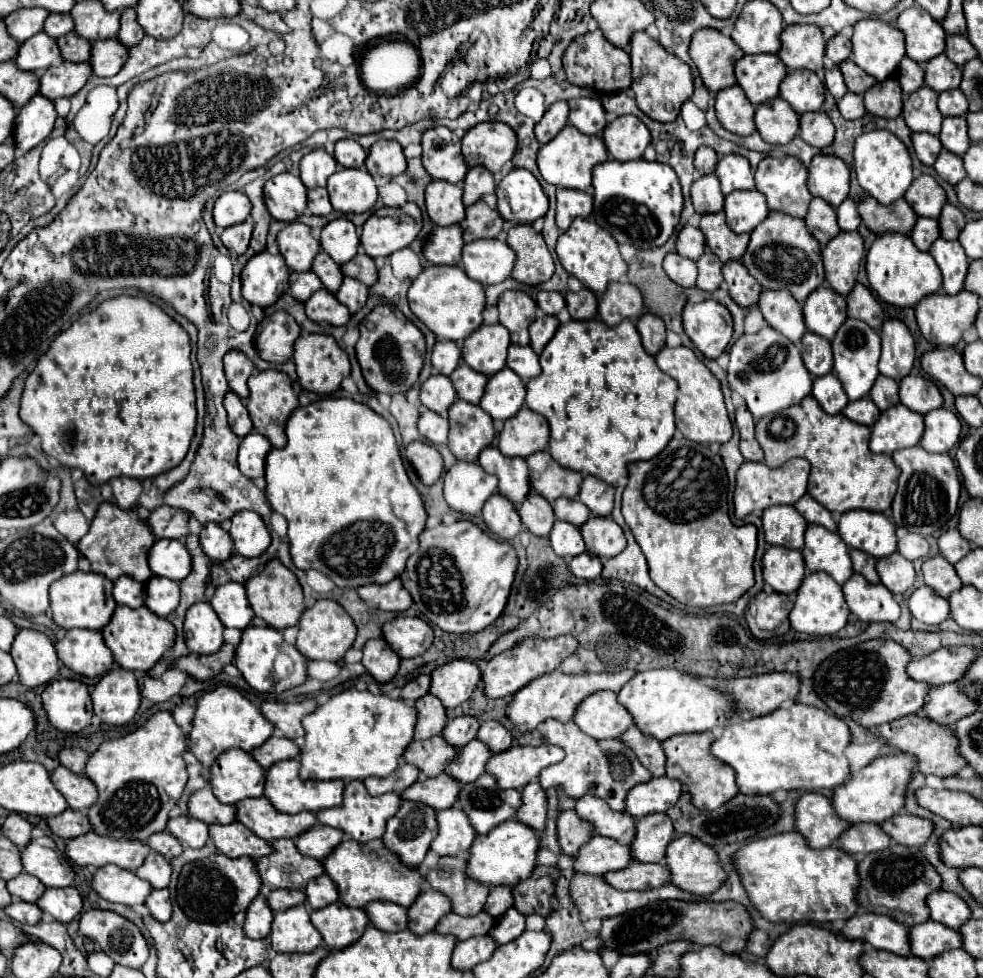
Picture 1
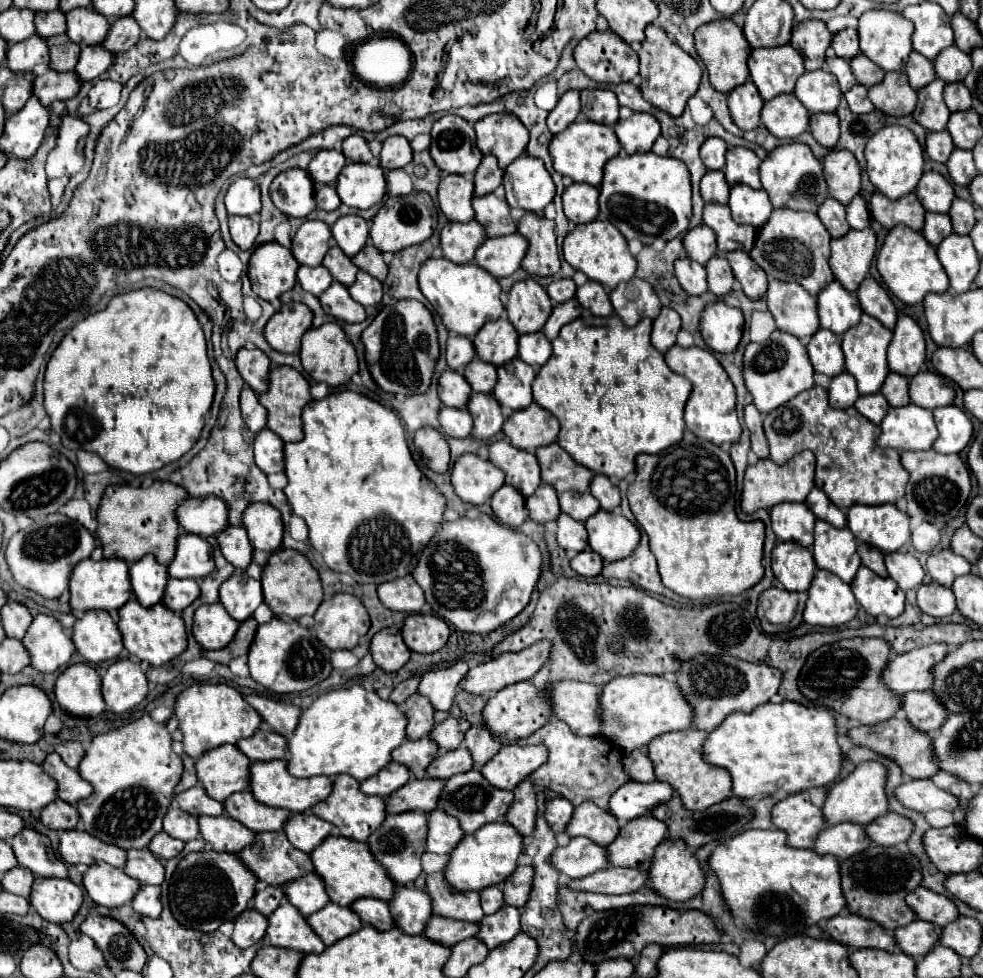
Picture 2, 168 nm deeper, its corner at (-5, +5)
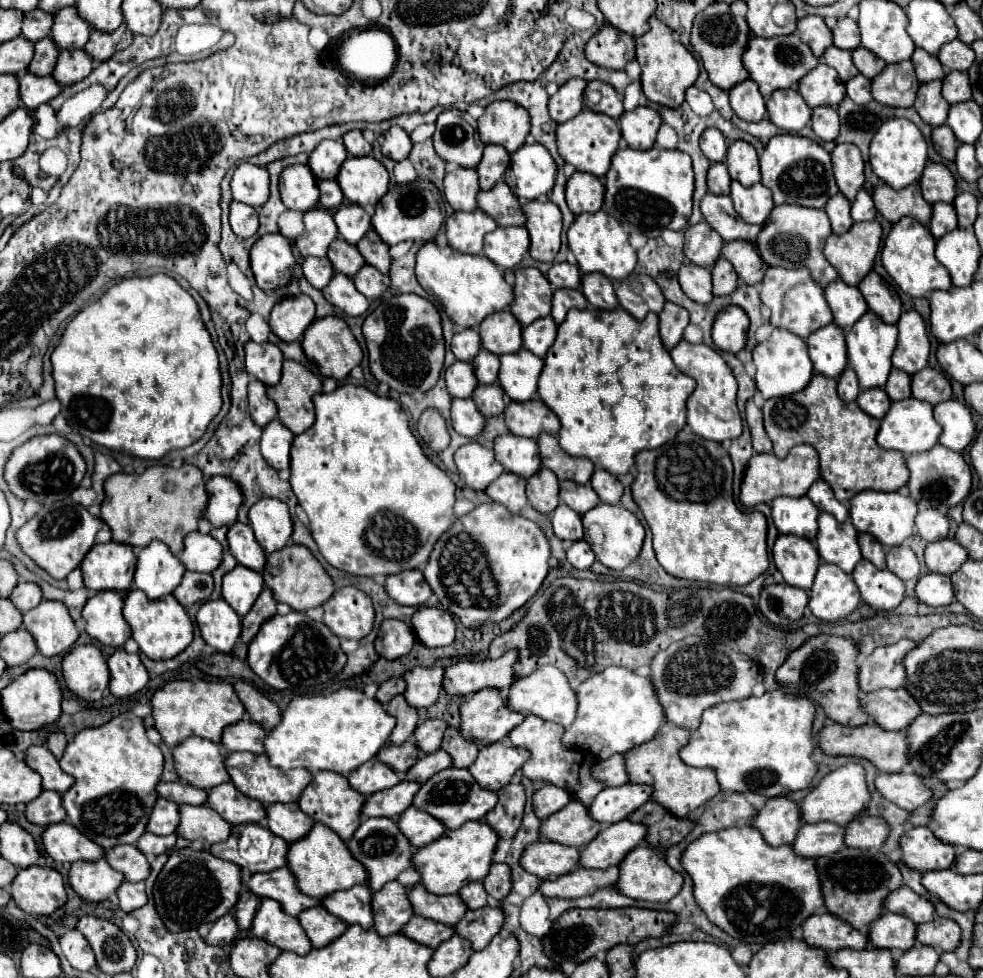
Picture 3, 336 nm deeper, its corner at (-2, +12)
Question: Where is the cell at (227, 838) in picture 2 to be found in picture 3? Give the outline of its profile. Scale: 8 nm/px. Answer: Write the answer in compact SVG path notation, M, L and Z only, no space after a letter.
M180 805L180 823L176 833L188 841L202 841L204 845L212 845L212 843L220 843L224 839L228 839L232 825L222 821L222 817L206 807L206 805Z

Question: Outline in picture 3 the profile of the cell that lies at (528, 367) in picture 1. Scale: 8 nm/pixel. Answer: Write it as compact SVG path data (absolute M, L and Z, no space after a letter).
M552 317L536 319L534 323L522 329L522 339L526 349L536 353L538 357L546 357L546 351L556 339L556 323L552 321Z

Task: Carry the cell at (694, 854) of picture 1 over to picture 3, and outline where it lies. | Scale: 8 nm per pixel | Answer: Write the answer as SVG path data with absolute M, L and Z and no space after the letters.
M640 845L636 849L632 849L632 853L628 853L628 857L624 857L624 861L618 867L620 877L616 881L616 889L620 893L624 893L626 897L638 899L638 901L656 901L656 903L666 903L670 901L680 889L682 889L682 875L674 869L668 867L668 863L664 861L664 857L652 849L650 845Z

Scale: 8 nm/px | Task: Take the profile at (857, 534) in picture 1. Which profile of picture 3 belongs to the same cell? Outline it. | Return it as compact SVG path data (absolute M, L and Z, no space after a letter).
M862 491L850 499L850 519L854 527L862 533L874 535L884 549L896 547L904 543L914 533L914 517L916 517L916 501L912 497L900 493L884 493L884 491Z

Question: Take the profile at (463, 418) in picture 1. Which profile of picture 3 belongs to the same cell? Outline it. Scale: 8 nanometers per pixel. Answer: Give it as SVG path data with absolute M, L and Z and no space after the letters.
M492 383L492 385L478 385L474 389L474 395L472 395L474 403L478 405L480 413L484 413L486 419L494 417L494 415L500 415L506 407L504 403L504 391L500 389L498 383Z

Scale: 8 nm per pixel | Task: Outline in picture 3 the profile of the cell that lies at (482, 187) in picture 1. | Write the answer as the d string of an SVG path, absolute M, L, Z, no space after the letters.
M486 145L484 149L484 157L480 161L480 165L476 167L478 175L480 175L480 187L484 191L492 189L504 175L504 171L510 165L510 153L500 147L500 145Z

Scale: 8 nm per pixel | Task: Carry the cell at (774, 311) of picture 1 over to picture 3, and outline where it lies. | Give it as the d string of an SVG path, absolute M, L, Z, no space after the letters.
M768 267L760 283L760 299L770 309L770 323L780 329L788 329L806 339L816 329L832 323L832 311L824 299L824 289L812 281L808 269L780 269Z

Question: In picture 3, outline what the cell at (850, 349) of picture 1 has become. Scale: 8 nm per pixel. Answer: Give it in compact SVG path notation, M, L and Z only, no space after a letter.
M868 311L864 313L854 327L850 327L846 331L846 345L848 345L848 365L856 371L860 387L862 389L872 389L872 387L884 387L886 379L890 375L892 369L892 353L896 349L896 341L898 341L898 329L896 325L888 325L884 321L880 321L880 317L876 317L876 313Z

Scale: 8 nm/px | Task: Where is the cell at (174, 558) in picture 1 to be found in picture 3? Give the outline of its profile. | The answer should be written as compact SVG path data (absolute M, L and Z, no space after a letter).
M196 531L184 541L184 551L178 557L188 571L212 573L222 563L222 545L212 535Z

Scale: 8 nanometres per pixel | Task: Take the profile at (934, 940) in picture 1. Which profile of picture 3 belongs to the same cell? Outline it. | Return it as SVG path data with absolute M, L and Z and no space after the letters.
M882 913L868 931L870 945L876 949L906 951L916 943L916 925L896 913Z

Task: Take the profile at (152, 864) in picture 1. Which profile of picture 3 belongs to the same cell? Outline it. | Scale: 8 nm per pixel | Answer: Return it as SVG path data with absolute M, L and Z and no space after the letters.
M116 845L104 855L104 859L130 883L144 881L150 875L150 863L136 845Z

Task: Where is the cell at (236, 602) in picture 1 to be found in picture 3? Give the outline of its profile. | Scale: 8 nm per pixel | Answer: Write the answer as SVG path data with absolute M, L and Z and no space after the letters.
M238 563L230 573L224 575L222 597L240 617L244 617L256 603L262 589L264 589L262 573L252 571Z

